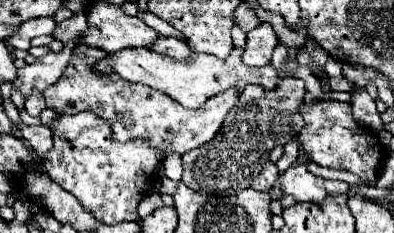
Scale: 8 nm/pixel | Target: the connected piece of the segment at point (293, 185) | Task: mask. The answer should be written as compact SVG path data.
M293 165L289 167L279 181L283 183L283 193L289 193L295 197L295 201L313 201L319 203L319 199L325 199L327 195L335 193L347 193L349 185L343 181L329 181L323 177L317 177L307 171L305 165Z

